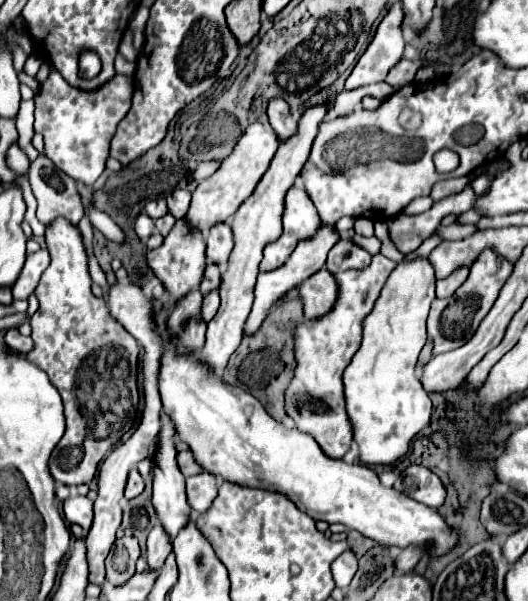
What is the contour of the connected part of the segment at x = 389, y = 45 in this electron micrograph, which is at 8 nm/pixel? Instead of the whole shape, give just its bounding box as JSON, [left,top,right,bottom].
[345,3,405,89]

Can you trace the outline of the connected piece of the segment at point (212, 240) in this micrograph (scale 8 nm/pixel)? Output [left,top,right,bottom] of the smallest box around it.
[207,223,233,269]

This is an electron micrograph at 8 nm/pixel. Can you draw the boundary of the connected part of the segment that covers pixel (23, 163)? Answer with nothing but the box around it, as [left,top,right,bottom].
[7,145,29,177]

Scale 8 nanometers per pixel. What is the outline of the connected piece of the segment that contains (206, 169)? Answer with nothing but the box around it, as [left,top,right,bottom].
[191,161,221,182]

